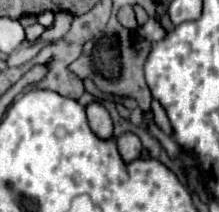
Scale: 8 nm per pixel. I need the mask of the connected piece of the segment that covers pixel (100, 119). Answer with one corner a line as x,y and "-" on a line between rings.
102,103
86,105
86,115
88,115
92,131
100,139
110,139
112,137
112,119
110,119
110,113
106,111
106,107

